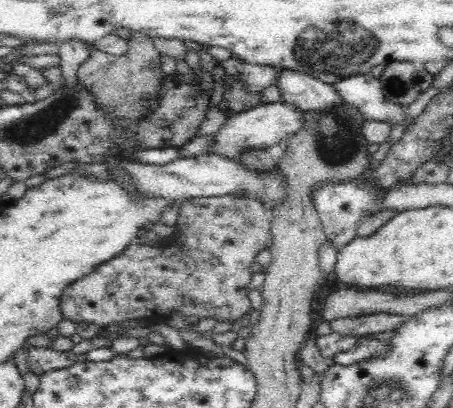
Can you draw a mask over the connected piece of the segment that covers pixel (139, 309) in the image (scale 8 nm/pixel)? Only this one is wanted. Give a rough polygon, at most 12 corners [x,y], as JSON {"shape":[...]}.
{"shape":[[187,199],[166,249],[132,242],[63,288],[61,320],[235,322],[271,215]]}

